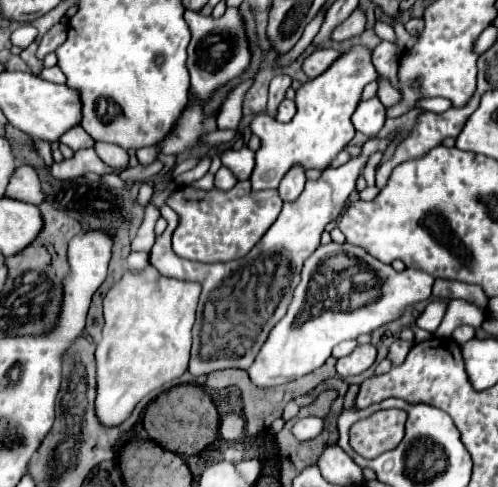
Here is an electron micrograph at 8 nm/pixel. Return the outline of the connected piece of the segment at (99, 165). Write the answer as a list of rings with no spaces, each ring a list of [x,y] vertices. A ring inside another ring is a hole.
[[[81,149],[81,151],[75,151],[75,155],[71,159],[63,159],[61,163],[53,163],[53,177],[57,179],[73,179],[73,177],[81,177],[85,173],[97,173],[97,175],[103,175],[103,173],[109,173],[109,171],[115,171],[111,165],[107,165],[105,161],[101,161],[95,153],[95,149]]]

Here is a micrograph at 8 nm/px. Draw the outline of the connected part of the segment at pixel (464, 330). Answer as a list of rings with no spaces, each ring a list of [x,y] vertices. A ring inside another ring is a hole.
[[[461,325],[461,327],[457,327],[457,329],[451,333],[451,337],[453,337],[453,341],[457,341],[459,345],[463,345],[463,343],[467,343],[469,339],[475,337],[475,329],[469,327],[469,325]]]

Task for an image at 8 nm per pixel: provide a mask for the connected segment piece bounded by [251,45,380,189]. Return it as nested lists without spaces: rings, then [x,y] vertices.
[[[351,45],[351,49],[343,51],[325,73],[297,89],[297,113],[289,123],[273,121],[265,113],[255,115],[251,119],[251,131],[261,139],[261,149],[255,153],[257,165],[251,175],[253,189],[277,189],[283,175],[295,163],[301,163],[305,169],[317,167],[323,171],[353,139],[355,127],[351,123],[351,115],[361,101],[363,87],[375,79],[379,81],[380,76],[373,67],[371,49],[365,45]]]

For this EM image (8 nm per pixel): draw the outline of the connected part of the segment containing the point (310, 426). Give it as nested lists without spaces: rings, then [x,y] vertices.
[[[303,417],[303,419],[297,419],[295,425],[291,427],[291,433],[297,439],[301,439],[301,441],[315,439],[321,431],[323,431],[323,421],[319,417]]]

